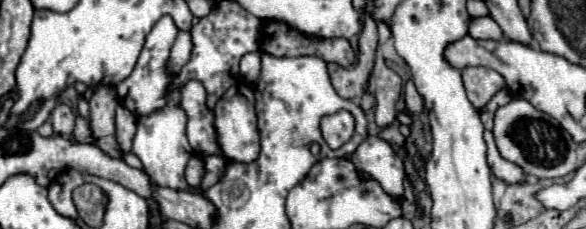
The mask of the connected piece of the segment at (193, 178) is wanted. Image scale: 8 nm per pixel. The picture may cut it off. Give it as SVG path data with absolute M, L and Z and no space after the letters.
M194 155L194 157L188 161L188 167L186 167L186 179L188 179L188 183L190 183L192 187L198 187L200 181L202 181L202 177L204 177L204 173L206 173L206 169L204 169L204 159L198 157L198 155Z

